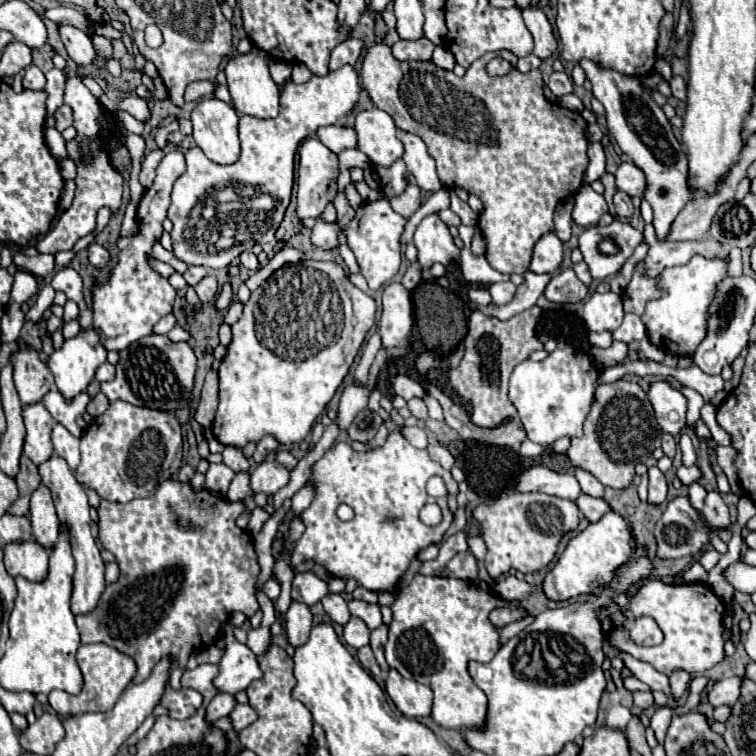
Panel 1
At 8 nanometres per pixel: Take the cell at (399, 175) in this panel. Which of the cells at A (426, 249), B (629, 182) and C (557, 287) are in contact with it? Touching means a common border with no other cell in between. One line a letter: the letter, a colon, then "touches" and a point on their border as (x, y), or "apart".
A: apart
B: apart
C: apart

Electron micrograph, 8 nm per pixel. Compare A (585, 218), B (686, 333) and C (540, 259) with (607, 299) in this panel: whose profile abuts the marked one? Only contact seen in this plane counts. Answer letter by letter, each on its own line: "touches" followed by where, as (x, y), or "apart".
A: apart
B: apart
C: apart

